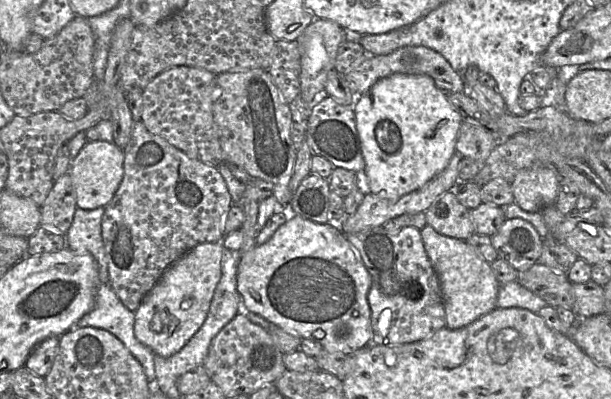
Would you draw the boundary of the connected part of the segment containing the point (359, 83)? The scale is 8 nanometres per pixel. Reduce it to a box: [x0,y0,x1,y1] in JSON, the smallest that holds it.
[344,46,465,95]

